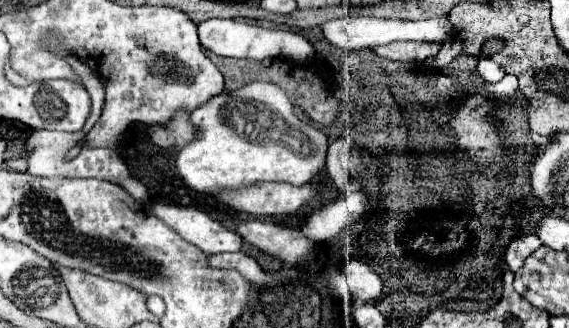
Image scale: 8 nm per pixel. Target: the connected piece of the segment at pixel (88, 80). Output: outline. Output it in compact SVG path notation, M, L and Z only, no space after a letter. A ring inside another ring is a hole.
M82 65L82 69L78 69L78 75L80 75L82 81L86 83L84 87L86 87L86 91L88 91L90 97L92 97L92 113L90 113L86 125L84 125L84 133L88 133L88 131L92 129L92 125L98 121L98 117L100 117L100 109L102 109L102 105L104 105L104 89L102 89L100 79L94 77L88 69L84 69L84 65Z

